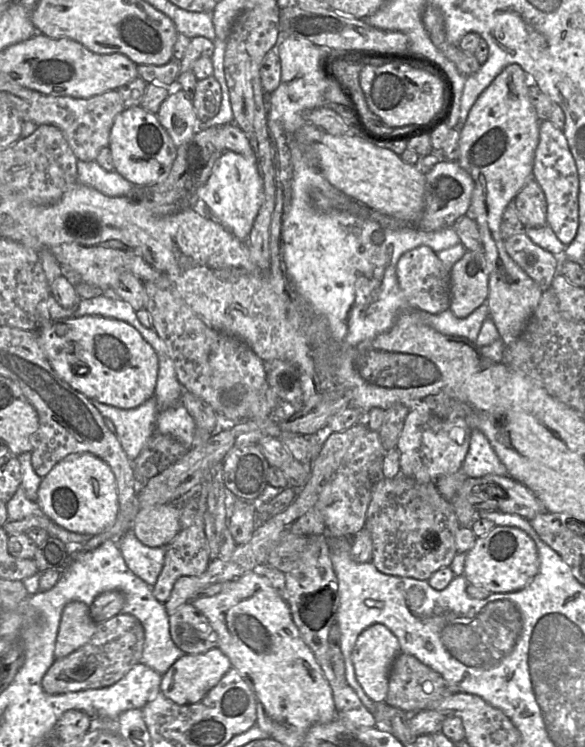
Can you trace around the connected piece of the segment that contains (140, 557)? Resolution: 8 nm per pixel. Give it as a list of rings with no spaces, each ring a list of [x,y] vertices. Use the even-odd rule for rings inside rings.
[[[133,530],[120,538],[119,546],[128,567],[154,586],[165,564],[167,546],[149,547],[137,538]]]

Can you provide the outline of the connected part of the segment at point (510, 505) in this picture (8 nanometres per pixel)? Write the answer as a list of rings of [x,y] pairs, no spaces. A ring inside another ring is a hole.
[[[486,475],[488,485],[504,490],[504,495],[497,498],[497,510],[507,514],[517,514],[531,520],[545,512],[542,502],[525,485],[510,476]]]

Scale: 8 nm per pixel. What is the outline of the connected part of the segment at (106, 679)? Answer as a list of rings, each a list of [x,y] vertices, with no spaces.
[[[119,613],[99,622],[95,634],[86,644],[54,661],[42,679],[42,687],[48,694],[61,694],[111,686],[141,662],[144,641],[143,625],[132,614]]]

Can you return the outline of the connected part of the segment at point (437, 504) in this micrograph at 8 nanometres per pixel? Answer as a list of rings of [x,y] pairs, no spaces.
[[[399,472],[394,478],[381,478],[374,484],[364,526],[371,534],[371,562],[382,573],[428,580],[443,567],[450,567],[457,554],[456,534],[461,528],[454,506],[439,492],[436,481],[419,483]]]

